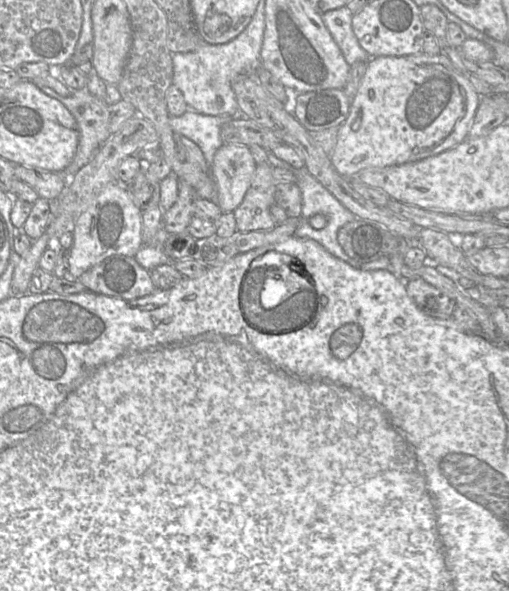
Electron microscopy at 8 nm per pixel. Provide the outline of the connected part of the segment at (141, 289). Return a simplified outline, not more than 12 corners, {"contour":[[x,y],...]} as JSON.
{"contour":[[133,257],[104,259],[78,280],[90,292],[125,300],[156,290]]}

